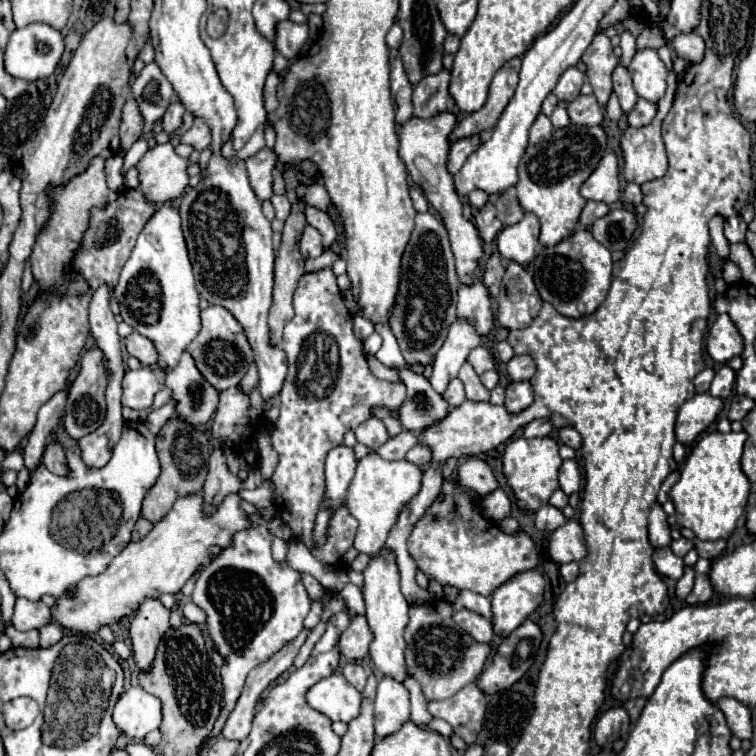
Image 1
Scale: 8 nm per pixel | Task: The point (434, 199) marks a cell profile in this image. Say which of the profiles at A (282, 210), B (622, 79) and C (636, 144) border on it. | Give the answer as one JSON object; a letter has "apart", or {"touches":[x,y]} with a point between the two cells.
{"A":"apart","B":"apart","C":"apart"}

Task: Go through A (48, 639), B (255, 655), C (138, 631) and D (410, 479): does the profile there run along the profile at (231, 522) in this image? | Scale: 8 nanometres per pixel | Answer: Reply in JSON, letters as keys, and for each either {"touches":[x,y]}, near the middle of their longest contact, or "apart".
{"A":{"touches":[60,625]},"B":{"touches":[234,536]},"C":{"touches":[140,603]},"D":"apart"}

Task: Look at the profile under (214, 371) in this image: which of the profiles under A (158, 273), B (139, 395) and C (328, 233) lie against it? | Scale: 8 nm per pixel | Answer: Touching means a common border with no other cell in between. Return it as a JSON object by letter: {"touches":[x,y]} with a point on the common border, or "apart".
{"A":{"touches":[198,331]},"B":"apart","C":"apart"}

